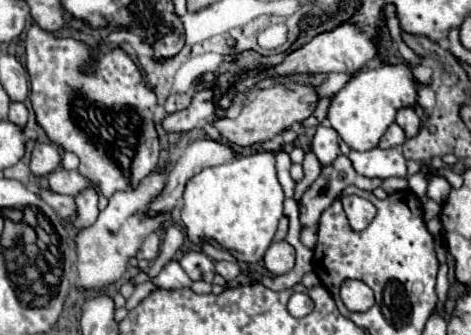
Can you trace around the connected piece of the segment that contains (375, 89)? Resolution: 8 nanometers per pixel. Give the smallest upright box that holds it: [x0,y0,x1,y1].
[328,61,420,151]

